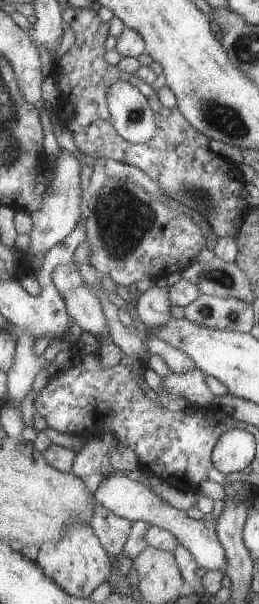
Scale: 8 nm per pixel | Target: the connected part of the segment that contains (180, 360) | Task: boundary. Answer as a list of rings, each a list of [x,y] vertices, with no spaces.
[[[147,328],[144,334],[147,340],[149,352],[160,356],[173,373],[183,374],[199,370],[197,364],[195,364],[195,361],[191,356],[189,356],[189,354],[185,354],[182,350],[179,350],[178,348],[171,346],[168,342],[161,340],[161,338],[149,334]]]

